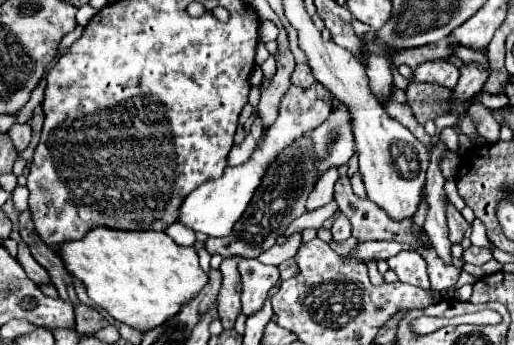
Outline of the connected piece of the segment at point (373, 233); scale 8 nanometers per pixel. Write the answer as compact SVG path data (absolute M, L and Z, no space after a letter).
M344 176L336 182L334 198L340 204L340 212L346 214L346 218L352 222L352 236L358 238L360 242L366 242L366 240L394 240L394 242L402 242L402 244L418 244L420 234L418 236L412 234L412 230L410 230L412 220L402 220L402 224L398 224L396 220L390 220L386 216L386 212L382 212L382 208L378 208L374 202L370 202L368 198L362 200L352 192L348 176Z

